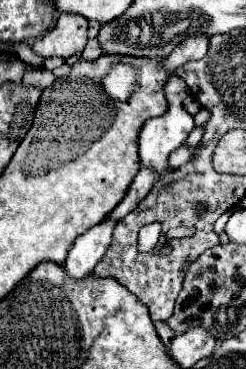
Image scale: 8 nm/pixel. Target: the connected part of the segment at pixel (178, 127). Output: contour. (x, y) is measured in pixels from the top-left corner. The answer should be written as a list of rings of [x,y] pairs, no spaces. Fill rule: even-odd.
[[[171,75],[167,85],[165,85],[165,93],[167,93],[167,101],[169,101],[169,109],[165,111],[165,115],[157,117],[157,119],[149,119],[139,135],[139,157],[141,157],[141,165],[143,167],[153,167],[159,169],[159,175],[165,175],[167,171],[171,171],[167,167],[167,157],[171,151],[179,149],[185,139],[189,137],[189,133],[193,131],[193,117],[183,109],[183,99],[189,95],[189,89],[185,89],[185,83],[177,77]]]

